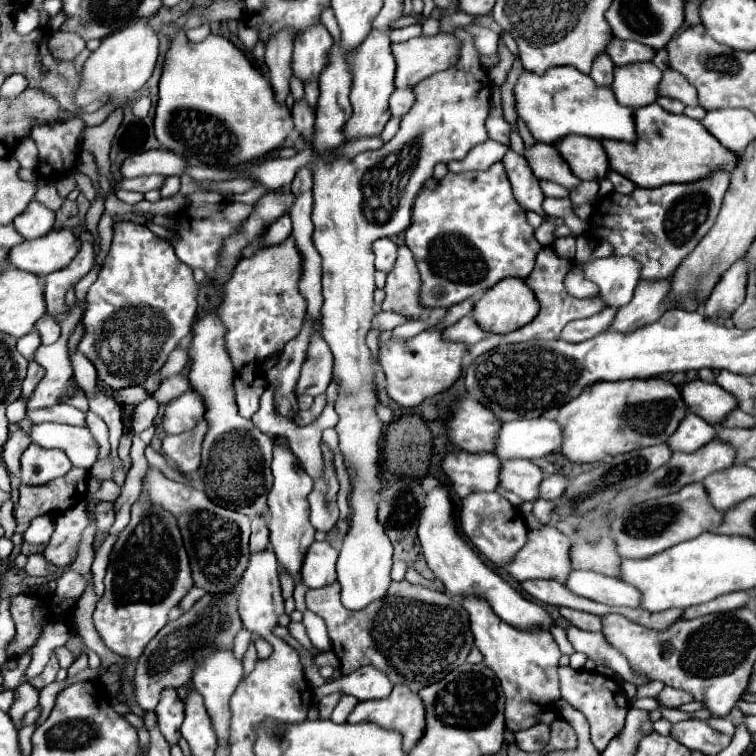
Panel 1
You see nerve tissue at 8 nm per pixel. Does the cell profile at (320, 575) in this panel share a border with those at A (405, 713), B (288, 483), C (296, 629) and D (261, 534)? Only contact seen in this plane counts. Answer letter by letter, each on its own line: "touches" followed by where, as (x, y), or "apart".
A: apart
B: touches (303, 561)
C: apart
D: apart

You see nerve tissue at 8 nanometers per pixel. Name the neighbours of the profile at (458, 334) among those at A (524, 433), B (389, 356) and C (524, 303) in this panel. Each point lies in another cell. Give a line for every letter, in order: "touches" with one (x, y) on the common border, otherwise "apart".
A: apart
B: touches (452, 341)
C: touches (478, 325)

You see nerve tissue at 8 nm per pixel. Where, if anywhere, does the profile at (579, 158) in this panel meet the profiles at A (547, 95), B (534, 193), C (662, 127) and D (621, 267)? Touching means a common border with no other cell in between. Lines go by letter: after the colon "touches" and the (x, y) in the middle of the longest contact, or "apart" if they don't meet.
A: touches (576, 134)
B: apart
C: touches (605, 153)
D: apart

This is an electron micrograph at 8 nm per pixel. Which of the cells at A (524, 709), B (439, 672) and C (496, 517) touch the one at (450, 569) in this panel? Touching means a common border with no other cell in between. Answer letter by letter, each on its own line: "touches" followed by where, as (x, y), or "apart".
A: touches (501, 618)
B: touches (451, 594)
C: touches (466, 539)

